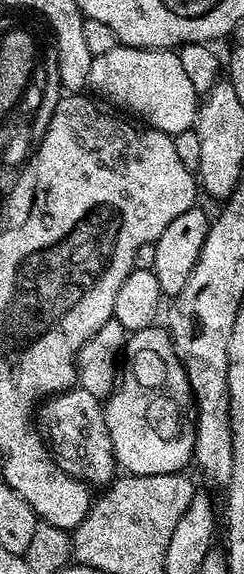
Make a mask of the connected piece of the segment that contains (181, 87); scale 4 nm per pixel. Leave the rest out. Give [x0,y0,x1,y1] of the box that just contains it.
[88,44,198,136]

